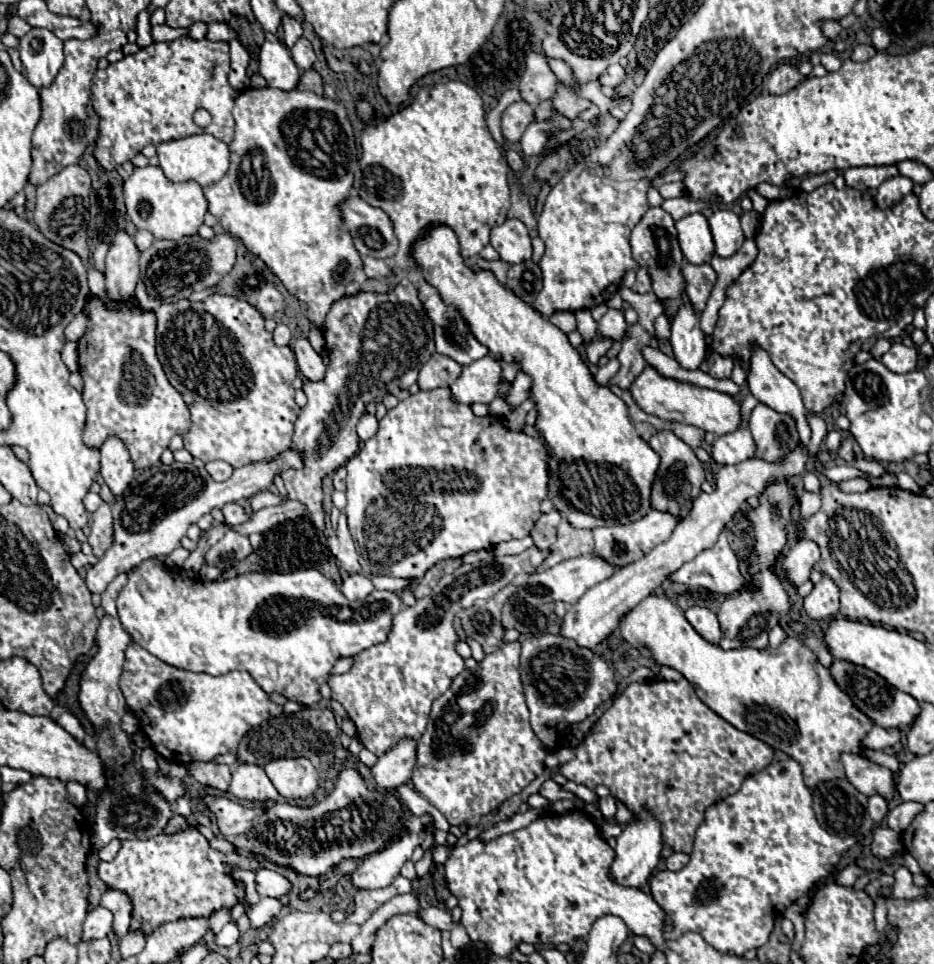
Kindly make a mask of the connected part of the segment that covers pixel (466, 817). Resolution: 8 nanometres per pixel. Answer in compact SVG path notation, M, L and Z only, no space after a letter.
M510 642L484 656L474 670L458 674L450 688L432 702L426 732L416 742L416 764L412 772L414 788L436 806L450 824L478 824L480 818L496 810L506 798L522 792L536 776L544 772L546 750L530 728L528 706L520 684L520 642Z

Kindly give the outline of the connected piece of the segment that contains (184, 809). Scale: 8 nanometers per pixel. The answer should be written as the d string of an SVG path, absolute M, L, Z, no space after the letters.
M184 794L182 798L178 798L178 800L176 800L176 804L174 804L172 808L174 808L173 815L181 815L187 818L190 815L190 812L192 812L190 798L188 798L188 794Z

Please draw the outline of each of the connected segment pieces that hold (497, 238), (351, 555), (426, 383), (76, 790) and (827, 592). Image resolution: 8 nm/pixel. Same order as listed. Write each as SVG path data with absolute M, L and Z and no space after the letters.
M506 218L504 224L490 230L490 244L508 264L520 264L532 258L532 246L526 226L518 218Z
M344 512L340 514L336 536L338 536L338 540L340 540L340 556L336 556L336 558L338 558L338 564L340 564L346 572L350 572L350 574L360 572L358 554L356 554L356 548L354 548L354 540L350 538L350 532L348 532L348 526L346 526L346 514L344 514Z
M434 352L430 356L430 360L420 368L420 376L418 376L420 390L444 388L444 386L452 384L452 380L456 380L456 376L460 376L460 372L462 372L462 366L456 360Z
M70 780L70 782L66 782L66 790L68 790L68 794L70 794L70 802L72 802L74 806L78 806L78 808L84 808L84 804L88 802L88 798L86 798L86 788L84 788L80 782Z
M826 576L814 586L814 590L810 592L808 598L804 598L804 610L810 618L814 620L828 620L834 614L838 614L838 588L836 584L832 584L832 580L828 580Z

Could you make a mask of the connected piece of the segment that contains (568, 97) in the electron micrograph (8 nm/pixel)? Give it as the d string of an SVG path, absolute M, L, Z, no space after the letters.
M558 84L558 90L556 90L556 94L554 94L554 108L556 108L556 112L562 112L562 114L568 116L570 120L574 120L574 118L578 118L578 114L580 114L582 110L586 110L588 106L590 106L588 100L580 98L574 90Z

